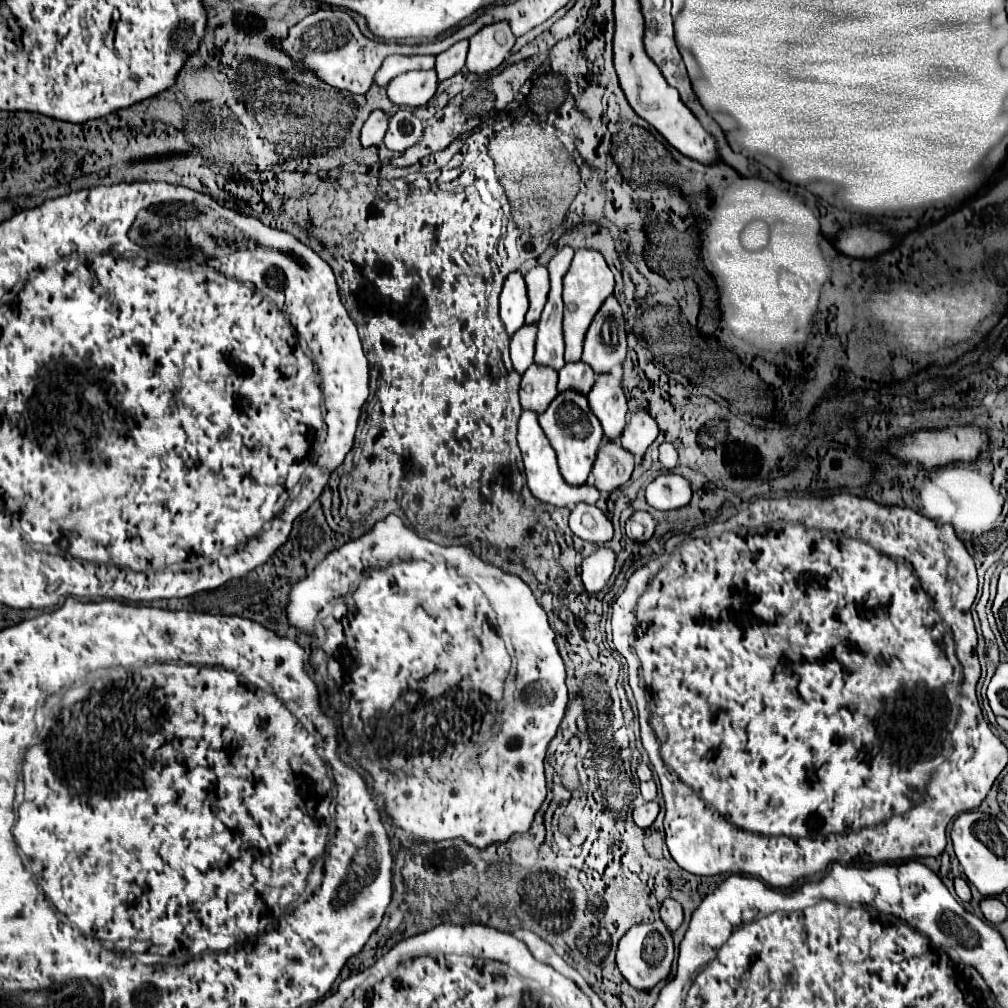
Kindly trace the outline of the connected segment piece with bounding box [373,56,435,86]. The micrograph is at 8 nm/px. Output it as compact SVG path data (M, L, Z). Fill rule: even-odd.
M387 56L375 74L377 86L387 86L395 76L411 70L431 70L435 66L433 56Z

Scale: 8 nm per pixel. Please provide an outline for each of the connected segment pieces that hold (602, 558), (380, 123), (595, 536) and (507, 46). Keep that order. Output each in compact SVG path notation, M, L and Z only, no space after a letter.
M599 548L589 558L585 558L581 565L581 579L589 593L601 592L607 586L609 576L613 574L615 554L609 548Z
M375 110L363 124L361 128L361 134L359 134L359 140L361 140L361 146L369 148L369 146L375 146L383 140L383 134L387 132L387 116L381 112L381 110Z
M583 502L577 504L575 510L571 510L569 526L575 536L597 546L607 544L613 538L611 520L597 506L589 506Z
M507 22L485 26L469 38L465 68L473 74L487 74L507 58L513 44L515 36L511 34Z

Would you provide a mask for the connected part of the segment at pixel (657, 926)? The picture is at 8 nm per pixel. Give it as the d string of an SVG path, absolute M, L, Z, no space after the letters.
M657 920L649 924L633 926L621 940L617 948L617 968L623 980L635 990L651 990L661 980L667 980L673 964L673 940L667 926Z

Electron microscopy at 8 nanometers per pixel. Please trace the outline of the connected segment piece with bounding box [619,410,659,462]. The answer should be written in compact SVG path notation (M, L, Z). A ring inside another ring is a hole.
M637 410L631 414L631 422L627 424L619 440L621 440L621 446L635 456L635 462L639 462L645 456L647 448L655 442L657 434L659 434L657 424L649 416L649 412Z

